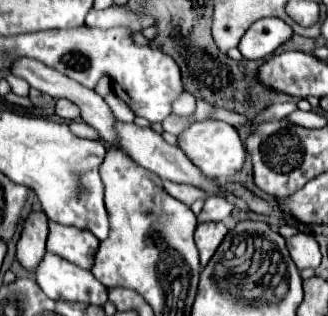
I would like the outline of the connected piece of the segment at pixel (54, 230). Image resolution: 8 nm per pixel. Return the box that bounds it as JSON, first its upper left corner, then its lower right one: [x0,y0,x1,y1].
[47,221,99,269]

